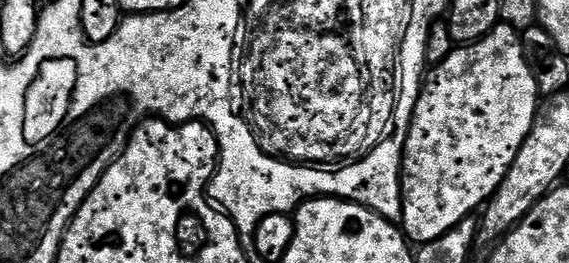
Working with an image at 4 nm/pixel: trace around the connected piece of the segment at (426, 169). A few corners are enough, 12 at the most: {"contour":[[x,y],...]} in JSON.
{"contour":[[500,22],[422,81],[401,231],[482,209],[541,97]]}

